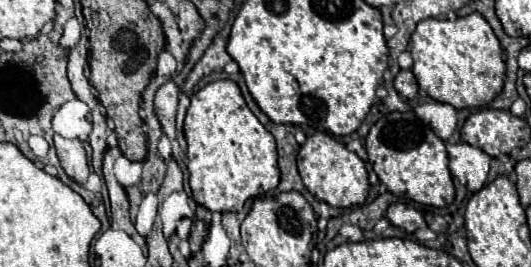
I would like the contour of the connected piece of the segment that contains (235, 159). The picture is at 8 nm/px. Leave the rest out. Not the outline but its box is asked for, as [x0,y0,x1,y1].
[183,80,279,212]

